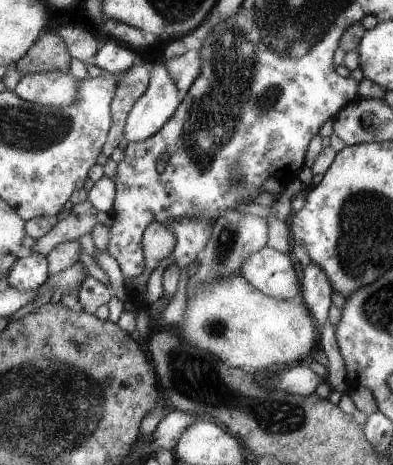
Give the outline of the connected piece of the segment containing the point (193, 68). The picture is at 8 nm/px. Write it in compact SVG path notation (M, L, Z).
M191 49L187 50L181 57L165 61L169 67L170 75L182 93L186 94L195 79L201 74L202 60L201 51Z

